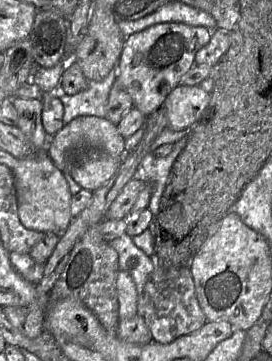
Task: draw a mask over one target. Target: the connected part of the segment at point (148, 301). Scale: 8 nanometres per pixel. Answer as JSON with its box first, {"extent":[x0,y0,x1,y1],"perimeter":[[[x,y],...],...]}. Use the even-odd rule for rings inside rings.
{"extent":[137,260,208,344],"perimeter":[[[156,260],[155,269],[138,300],[137,312],[144,318],[152,340],[161,344],[169,344],[183,335],[191,334],[208,322],[196,297],[190,267],[164,268]]]}

